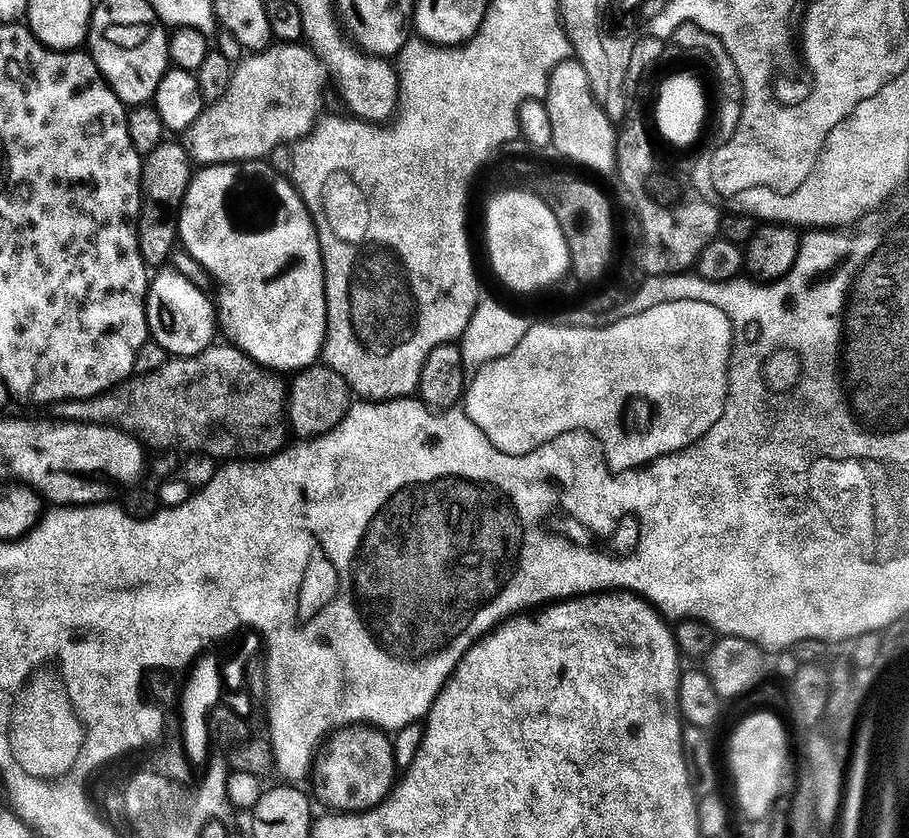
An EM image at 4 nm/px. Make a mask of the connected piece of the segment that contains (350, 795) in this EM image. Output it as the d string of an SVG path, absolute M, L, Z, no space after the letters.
M329 739L323 752L315 765L314 776L316 772L316 780L321 788L320 796L332 807L329 809L340 814L371 812L392 792L398 769L392 756L391 739L372 740L372 744L352 744L352 748Z

